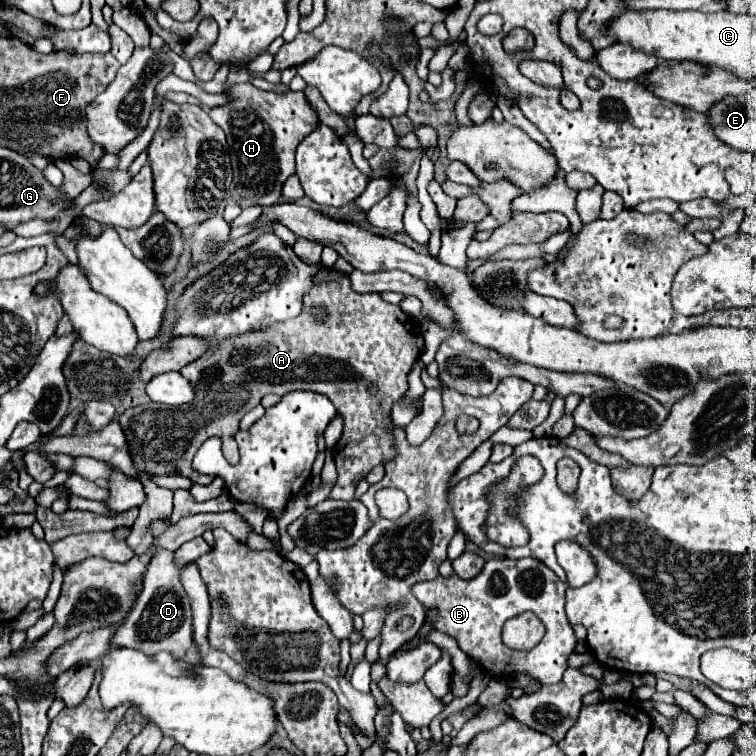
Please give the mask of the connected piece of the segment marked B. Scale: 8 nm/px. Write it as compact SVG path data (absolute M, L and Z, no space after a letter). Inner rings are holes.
M489 559L483 571L465 581L455 573L451 577L437 577L423 581L415 595L425 607L425 615L435 609L433 627L453 637L461 651L479 661L491 675L507 677L525 673L537 679L541 685L553 685L561 681L563 671L569 667L567 659L575 647L575 633L565 617L565 589L567 585L537 559ZM533 611L545 625L545 637L529 651L509 649L501 641L503 623L519 613Z

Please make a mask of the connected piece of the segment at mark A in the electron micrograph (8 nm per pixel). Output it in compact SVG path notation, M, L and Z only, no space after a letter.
M325 269L325 275L317 279L317 287L303 297L307 307L327 307L329 317L323 325L315 325L313 317L303 313L285 323L271 323L265 331L229 339L217 351L209 351L187 365L181 373L197 389L193 403L181 407L147 403L119 415L135 467L151 475L179 473L193 483L209 485L213 477L191 467L193 455L203 441L217 435L222 440L225 458L232 465L237 464L240 456L233 435L239 429L241 417L269 393L287 395L289 391L303 389L331 399L345 419L343 435L335 445L337 481L329 497L351 501L355 493L359 499L369 489L365 475L375 465L396 455L391 435L391 405L405 395L405 377L425 349L417 321L401 313L397 305L385 303L378 294L357 293L351 289L347 273Z

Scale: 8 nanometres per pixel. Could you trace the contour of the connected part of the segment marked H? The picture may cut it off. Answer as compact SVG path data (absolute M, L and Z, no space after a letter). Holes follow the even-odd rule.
M241 83L233 85L229 93L233 95L233 101L223 107L209 109L209 115L227 135L233 163L233 179L237 183L239 195L249 203L265 207L275 205L279 201L283 183L295 173L297 143L301 143L301 139L309 135L309 131L313 131L319 125L319 121L331 125L339 135L351 133L345 119L329 109L329 105L317 89L305 89L305 93L275 93L261 91L251 83ZM309 103L317 109L317 113Z

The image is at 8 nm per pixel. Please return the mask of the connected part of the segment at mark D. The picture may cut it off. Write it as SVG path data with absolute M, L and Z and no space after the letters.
M159 549L145 573L143 591L137 599L137 605L121 623L121 627L117 627L117 635L113 635L113 647L129 647L143 651L145 655L167 651L175 659L183 659L187 649L193 645L193 611L189 597L179 583L179 573L181 569L175 567L173 553Z

